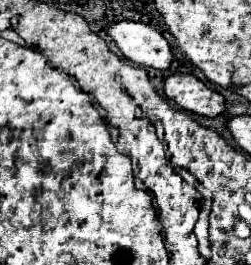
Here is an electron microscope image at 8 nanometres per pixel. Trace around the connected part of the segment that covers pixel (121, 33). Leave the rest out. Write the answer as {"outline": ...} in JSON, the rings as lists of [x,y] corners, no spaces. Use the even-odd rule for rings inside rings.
{"outline":[[[134,20],[112,22],[108,26],[108,36],[120,48],[120,52],[136,64],[144,64],[158,70],[166,70],[172,64],[168,42],[150,24]]]}

